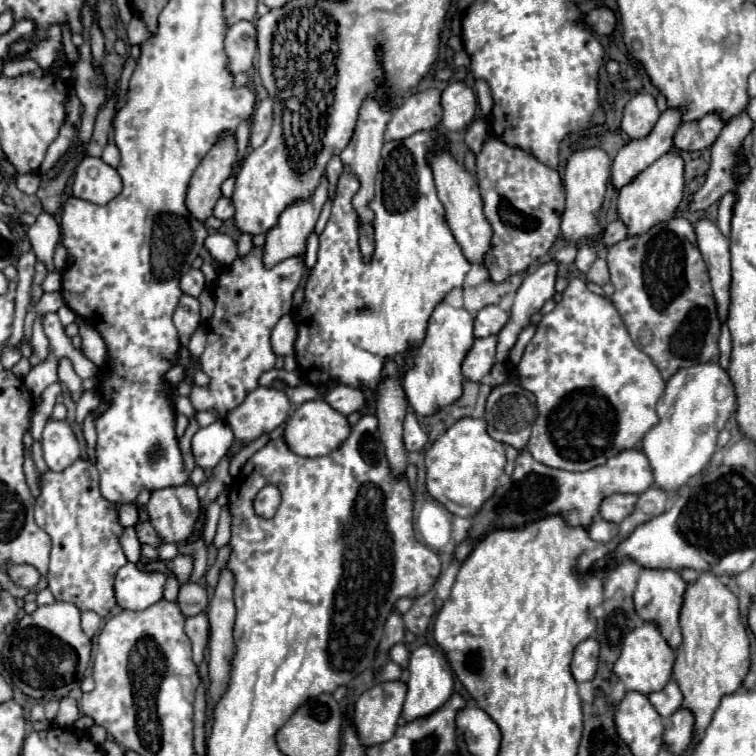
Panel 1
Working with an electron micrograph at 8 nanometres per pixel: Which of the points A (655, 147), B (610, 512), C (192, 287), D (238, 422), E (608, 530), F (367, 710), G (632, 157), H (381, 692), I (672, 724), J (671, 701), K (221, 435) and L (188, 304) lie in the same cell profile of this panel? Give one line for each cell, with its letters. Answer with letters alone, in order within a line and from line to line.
A G
B
C
D
E
F H
I
J
K
L

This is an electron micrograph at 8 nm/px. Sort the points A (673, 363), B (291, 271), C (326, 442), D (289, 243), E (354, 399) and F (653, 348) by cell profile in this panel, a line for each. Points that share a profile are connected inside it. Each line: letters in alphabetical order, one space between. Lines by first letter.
A F
B
C
D
E

